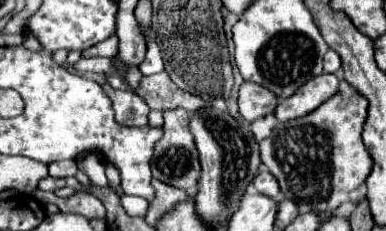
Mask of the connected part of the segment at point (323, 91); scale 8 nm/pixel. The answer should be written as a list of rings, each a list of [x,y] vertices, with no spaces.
[[[324,72],[302,84],[302,88],[298,88],[298,92],[294,92],[290,98],[280,100],[274,110],[274,116],[280,122],[302,118],[312,110],[316,110],[322,102],[326,102],[336,92],[338,92],[338,78],[334,74]]]

